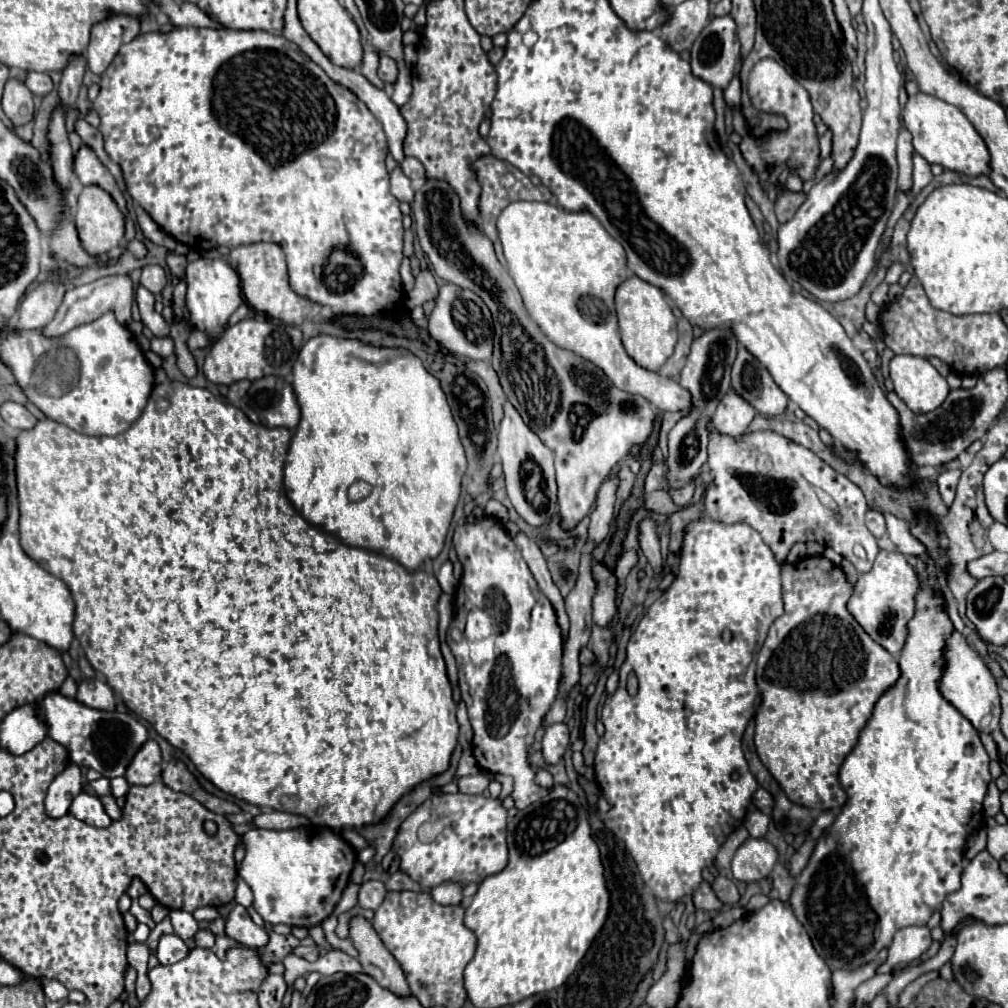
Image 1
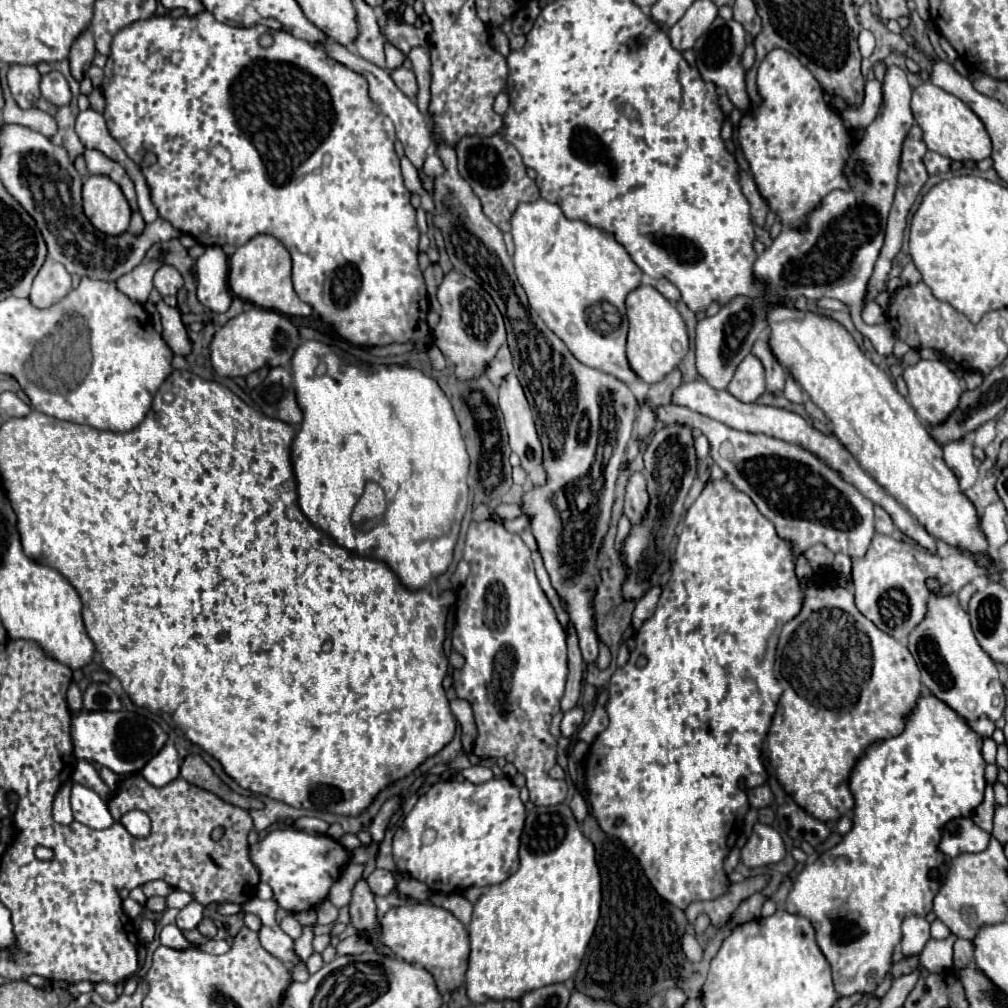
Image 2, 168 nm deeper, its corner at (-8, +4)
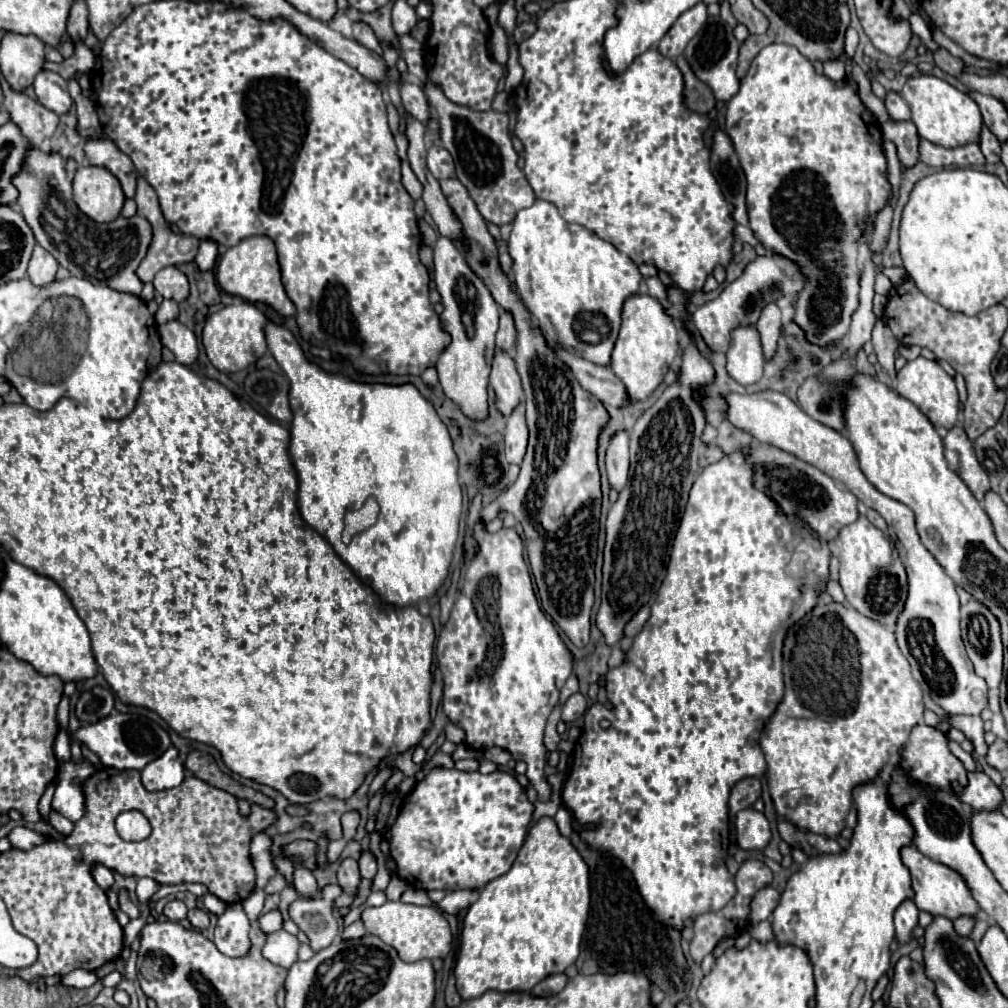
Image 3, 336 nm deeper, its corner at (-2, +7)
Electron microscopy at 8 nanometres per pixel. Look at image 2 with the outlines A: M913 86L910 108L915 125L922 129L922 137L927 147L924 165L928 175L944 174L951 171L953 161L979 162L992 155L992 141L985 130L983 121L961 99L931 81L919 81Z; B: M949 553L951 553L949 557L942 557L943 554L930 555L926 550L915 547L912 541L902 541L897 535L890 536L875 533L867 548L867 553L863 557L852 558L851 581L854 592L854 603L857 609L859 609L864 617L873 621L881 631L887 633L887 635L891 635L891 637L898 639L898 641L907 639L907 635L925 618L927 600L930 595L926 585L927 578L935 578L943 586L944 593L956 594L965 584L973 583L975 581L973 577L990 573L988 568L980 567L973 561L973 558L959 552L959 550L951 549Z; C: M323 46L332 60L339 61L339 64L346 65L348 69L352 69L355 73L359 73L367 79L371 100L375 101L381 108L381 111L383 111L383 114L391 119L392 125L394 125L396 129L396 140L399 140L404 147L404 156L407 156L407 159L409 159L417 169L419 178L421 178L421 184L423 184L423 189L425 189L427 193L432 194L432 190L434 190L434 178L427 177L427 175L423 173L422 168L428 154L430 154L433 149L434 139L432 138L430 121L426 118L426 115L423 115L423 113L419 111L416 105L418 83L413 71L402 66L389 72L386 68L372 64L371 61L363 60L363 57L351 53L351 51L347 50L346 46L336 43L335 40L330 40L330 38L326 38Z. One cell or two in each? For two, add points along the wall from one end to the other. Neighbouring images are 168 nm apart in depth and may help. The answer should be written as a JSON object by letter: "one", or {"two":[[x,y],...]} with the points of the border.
{"A":{"two":[[928,150],[934,150],[954,160]]},"B":"one","C":{"two":[[390,72],[389,74],[396,85],[415,100]]}}

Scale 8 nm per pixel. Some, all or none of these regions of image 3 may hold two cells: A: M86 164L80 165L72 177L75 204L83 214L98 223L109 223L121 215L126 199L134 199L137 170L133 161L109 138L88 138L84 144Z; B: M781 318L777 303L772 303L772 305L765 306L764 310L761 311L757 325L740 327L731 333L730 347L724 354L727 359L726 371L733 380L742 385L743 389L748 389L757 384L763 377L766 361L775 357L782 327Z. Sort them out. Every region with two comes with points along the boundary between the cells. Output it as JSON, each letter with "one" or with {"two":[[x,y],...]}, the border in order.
{"A":{"two":[[86,164],[105,167],[116,177],[122,194],[126,198]]},"B":{"two":[[755,326],[754,328],[759,335],[765,361]]}}

